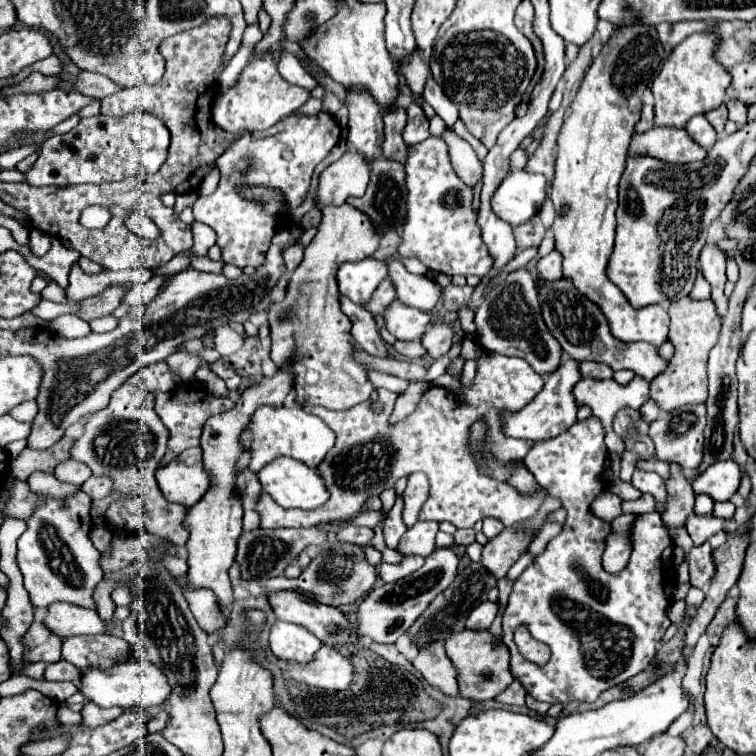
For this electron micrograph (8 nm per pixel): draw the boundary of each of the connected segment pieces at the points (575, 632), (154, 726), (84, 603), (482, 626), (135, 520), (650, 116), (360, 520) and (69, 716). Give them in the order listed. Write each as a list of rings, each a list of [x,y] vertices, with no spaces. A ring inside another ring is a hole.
[[[590,415],[584,421],[576,421],[566,433],[554,439],[542,439],[522,459],[522,465],[536,477],[536,483],[546,491],[546,495],[560,499],[562,507],[566,509],[566,521],[562,525],[562,531],[546,545],[544,553],[540,553],[516,579],[502,617],[502,627],[504,643],[510,649],[512,657],[512,675],[524,685],[524,689],[534,699],[546,701],[550,705],[566,705],[570,701],[594,703],[598,695],[604,693],[608,687],[614,687],[618,683],[628,681],[632,675],[638,675],[640,671],[644,671],[644,667],[650,665],[658,651],[658,643],[664,631],[670,627],[666,607],[672,601],[674,589],[674,543],[668,535],[668,529],[662,525],[658,512],[637,515],[632,529],[632,557],[624,571],[620,571],[618,575],[610,575],[600,565],[604,539],[610,533],[610,525],[598,519],[590,511],[590,505],[602,493],[602,489],[606,489],[606,455],[608,449],[604,445],[604,427],[600,419]],[[518,625],[524,625],[536,641],[542,641],[550,647],[552,657],[546,665],[536,665],[522,659],[522,655],[516,649],[516,643],[512,641]]]
[[[165,711],[159,712],[152,720],[147,724],[148,733],[156,733],[163,730],[168,720],[168,714]]]
[[[80,491],[66,501],[54,501],[48,497],[40,497],[40,499],[42,499],[42,507],[36,509],[36,513],[28,519],[28,529],[18,539],[18,567],[24,575],[24,589],[32,597],[34,607],[48,607],[52,599],[60,599],[80,607],[92,607],[92,611],[96,611],[94,589],[98,581],[102,581],[104,571],[100,567],[100,553],[94,549],[90,541],[90,529],[92,529],[92,519],[88,515],[90,497]]]
[[[484,601],[476,609],[472,609],[472,613],[466,619],[466,627],[472,629],[472,631],[488,631],[490,625],[492,625],[492,621],[494,621],[494,617],[496,617],[496,611],[494,609],[498,611],[498,605],[496,603]]]
[[[124,383],[118,391],[112,393],[112,399],[108,403],[106,409],[98,411],[86,425],[84,435],[74,443],[72,447],[72,459],[86,463],[92,469],[92,475],[108,475],[114,479],[114,489],[120,489],[122,493],[128,495],[126,501],[122,503],[114,503],[108,509],[106,521],[112,529],[116,531],[151,531],[150,533],[170,539],[178,547],[177,557],[187,561],[188,551],[186,543],[189,538],[189,532],[184,527],[184,515],[186,515],[186,507],[180,507],[176,503],[170,503],[164,499],[164,495],[158,489],[156,483],[156,469],[158,463],[162,461],[164,453],[166,453],[166,441],[168,441],[168,429],[162,425],[160,417],[154,413],[154,395],[134,387],[132,383]]]
[[[644,105],[642,119],[636,123],[636,133],[646,133],[652,127],[654,127],[654,111],[652,111],[652,105]]]
[[[364,511],[356,517],[356,523],[358,525],[366,525],[366,527],[374,527],[378,521],[380,521],[380,511]]]
[[[58,705],[58,715],[60,723],[80,723],[82,721],[82,715],[80,713],[74,713],[70,707],[66,705]]]

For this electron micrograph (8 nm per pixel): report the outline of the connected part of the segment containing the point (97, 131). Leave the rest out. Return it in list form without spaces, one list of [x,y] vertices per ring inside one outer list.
[[[136,111],[124,119],[112,119],[106,115],[86,117],[86,119],[80,119],[80,123],[72,131],[68,131],[64,135],[54,135],[44,143],[38,161],[26,173],[28,185],[32,185],[32,187],[42,187],[42,185],[64,187],[64,185],[72,185],[72,183],[122,181],[124,177],[134,177],[138,173],[156,173],[162,167],[162,163],[166,161],[168,145],[170,145],[168,127],[160,119],[152,117],[146,111]]]

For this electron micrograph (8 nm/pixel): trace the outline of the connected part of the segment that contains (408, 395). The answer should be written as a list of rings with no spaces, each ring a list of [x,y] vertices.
[[[410,382],[409,388],[406,391],[400,393],[393,412],[389,418],[390,423],[396,424],[401,420],[404,420],[408,415],[415,411],[422,393],[428,389],[429,384],[427,383],[416,383]]]

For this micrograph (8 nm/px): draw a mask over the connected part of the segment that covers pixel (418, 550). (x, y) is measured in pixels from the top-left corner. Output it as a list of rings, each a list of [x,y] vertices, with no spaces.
[[[418,521],[414,527],[410,527],[400,545],[398,551],[404,555],[422,555],[428,557],[436,545],[434,545],[434,537],[438,533],[438,523],[436,521]]]

